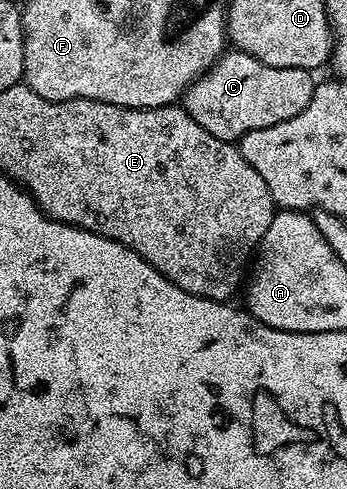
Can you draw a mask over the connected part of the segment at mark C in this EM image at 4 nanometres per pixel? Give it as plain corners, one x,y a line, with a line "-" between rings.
231,48
201,77
190,82
184,94
184,108
208,135
237,142
248,131
272,127
292,119
292,115
300,115
312,103
315,84
315,74
309,69
268,67
268,63

